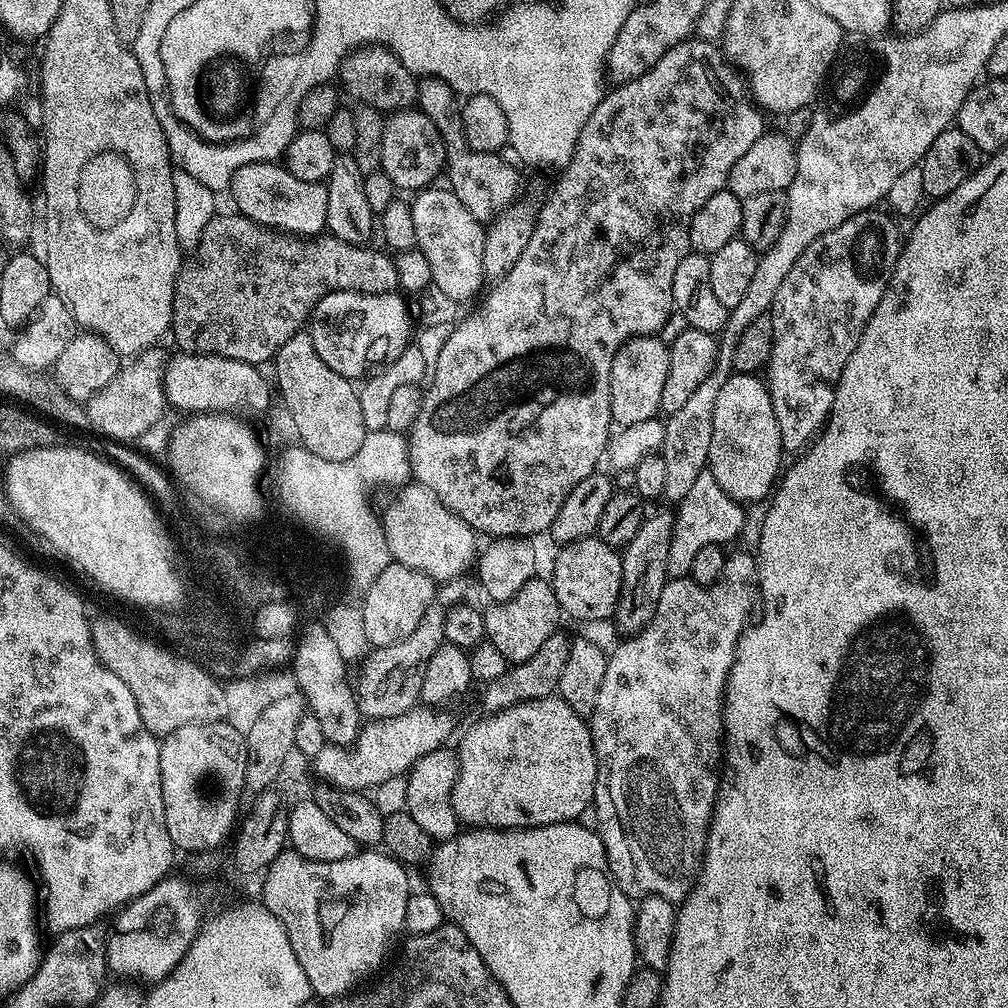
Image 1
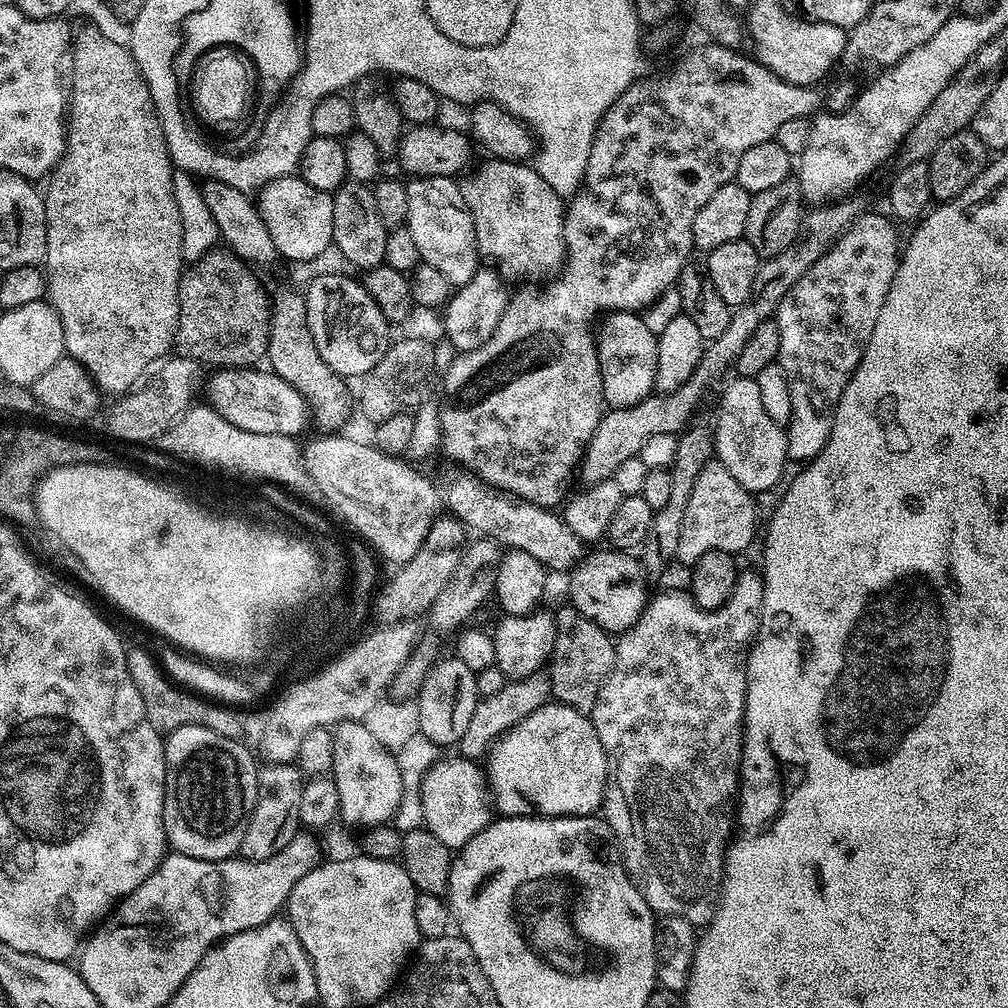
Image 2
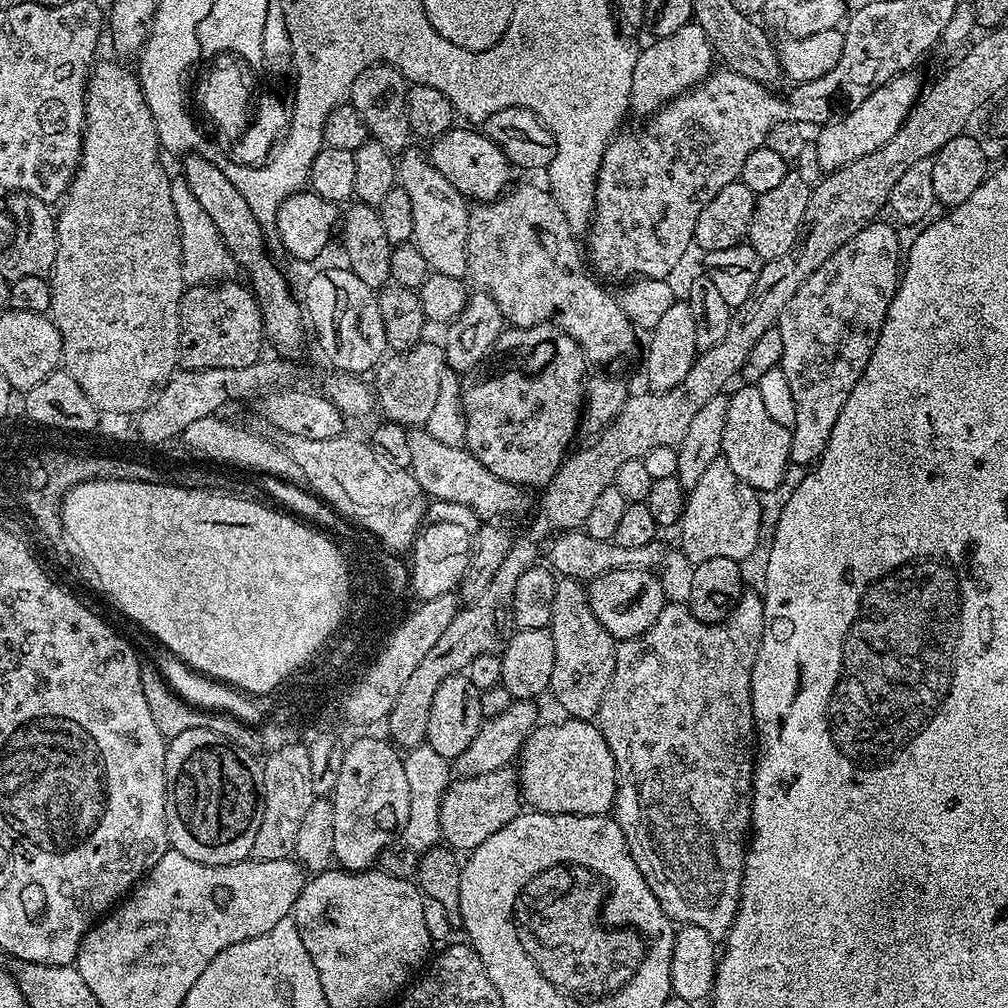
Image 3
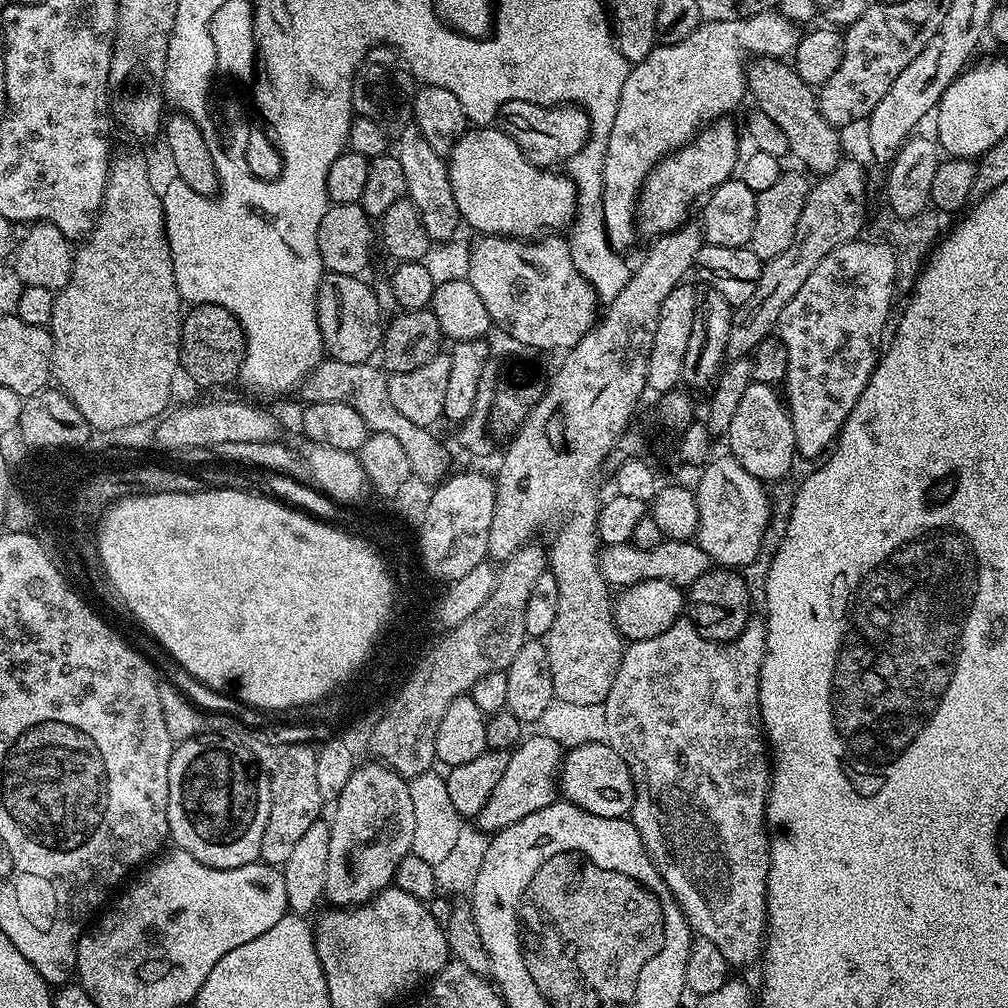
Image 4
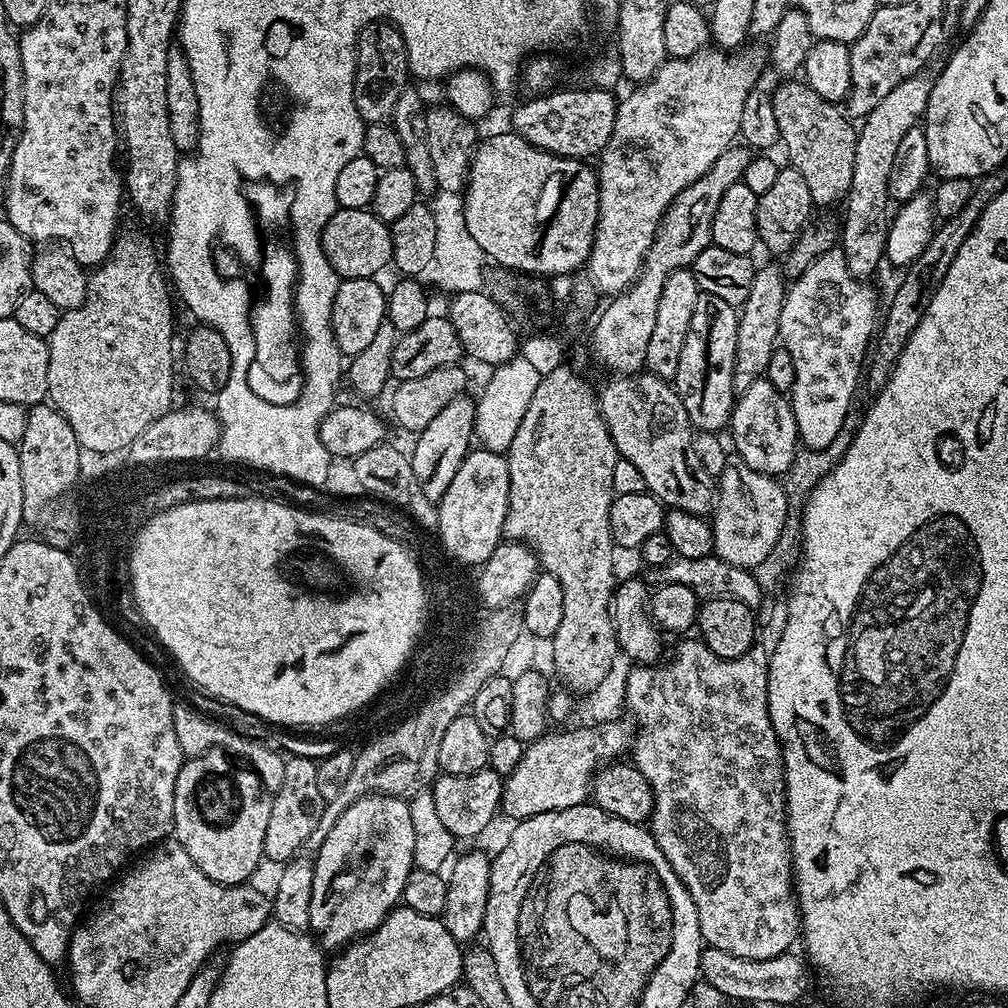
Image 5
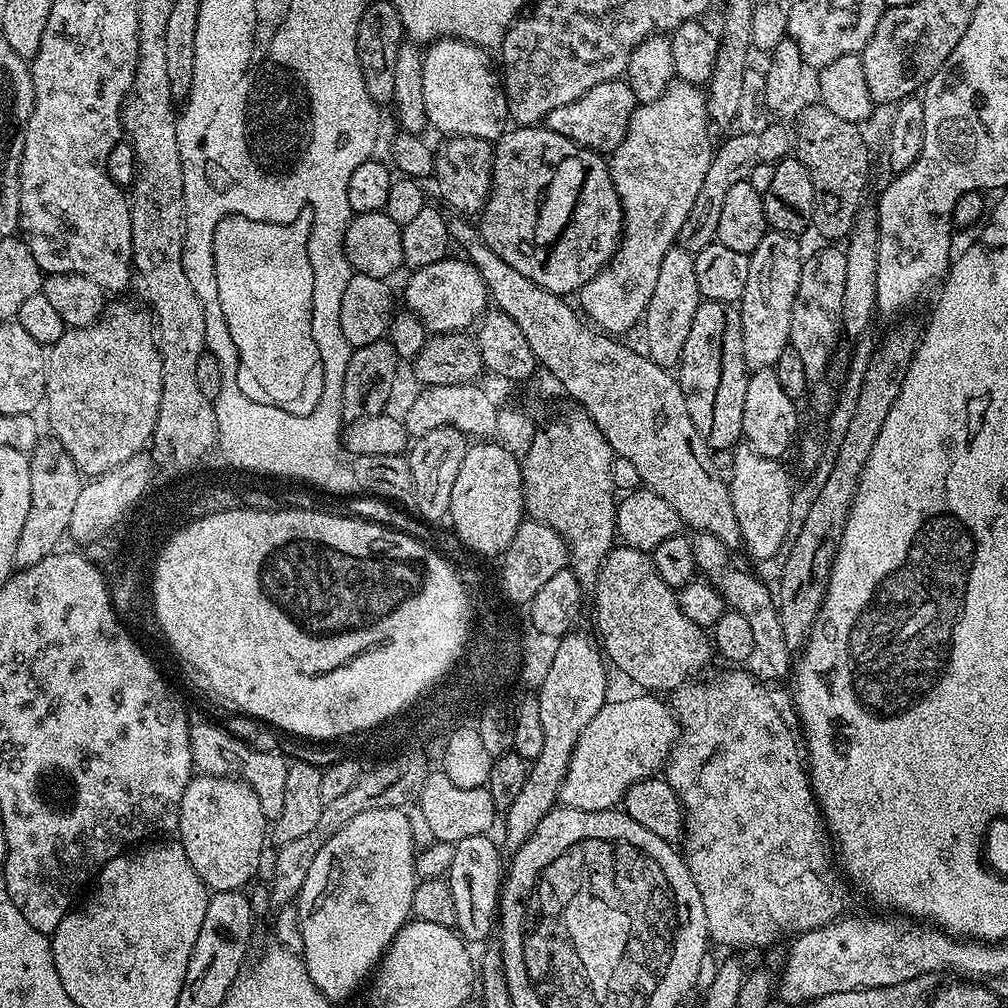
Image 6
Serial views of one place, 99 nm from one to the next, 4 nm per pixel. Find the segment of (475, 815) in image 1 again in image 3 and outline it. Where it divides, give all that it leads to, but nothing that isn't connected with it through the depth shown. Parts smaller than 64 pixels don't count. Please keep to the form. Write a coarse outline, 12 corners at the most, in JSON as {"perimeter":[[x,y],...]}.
{"perimeter":[[595,723],[532,729],[523,803],[606,816],[616,763]]}

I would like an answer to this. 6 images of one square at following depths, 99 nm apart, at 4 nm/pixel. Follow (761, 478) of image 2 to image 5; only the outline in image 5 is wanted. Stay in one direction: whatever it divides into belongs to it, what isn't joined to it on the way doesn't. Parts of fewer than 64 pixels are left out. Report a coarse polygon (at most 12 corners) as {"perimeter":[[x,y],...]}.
{"perimeter":[[767,378],[732,407],[731,447],[783,477],[798,454],[789,397]]}

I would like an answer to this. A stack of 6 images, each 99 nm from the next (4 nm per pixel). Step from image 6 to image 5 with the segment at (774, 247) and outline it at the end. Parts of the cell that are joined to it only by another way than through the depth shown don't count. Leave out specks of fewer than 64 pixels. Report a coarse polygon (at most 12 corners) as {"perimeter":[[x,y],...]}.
{"perimeter":[[757,267],[739,309],[734,390],[767,373],[780,339],[785,281]]}

